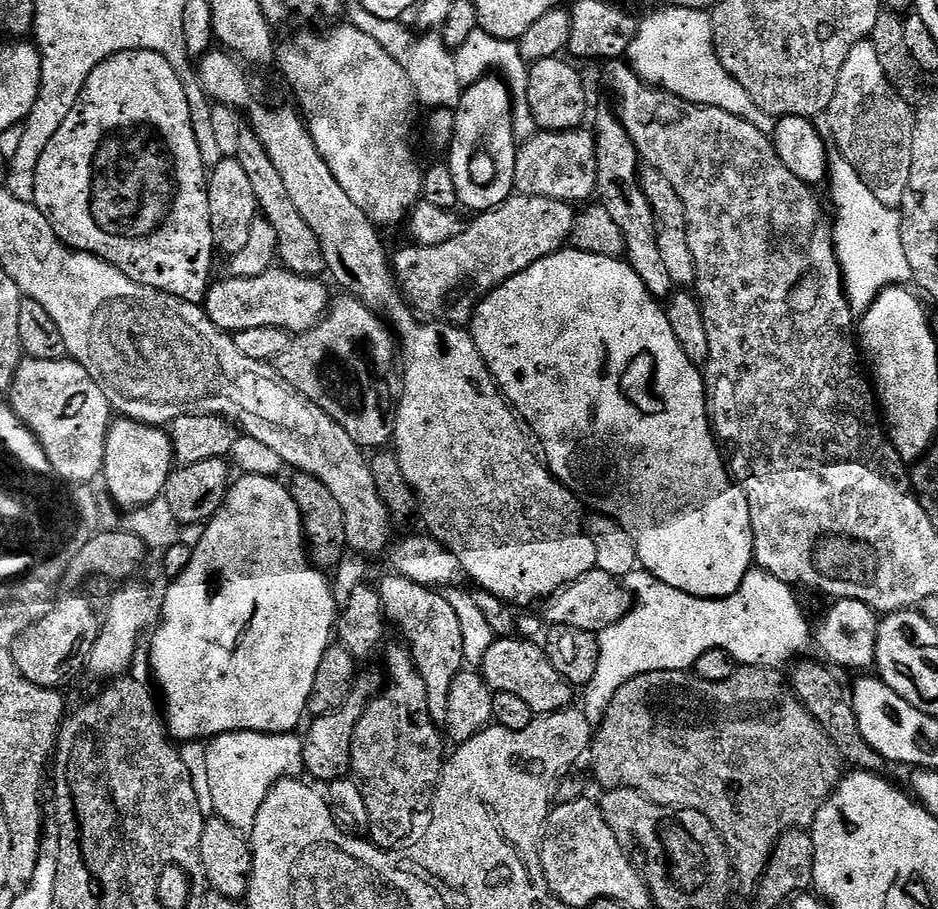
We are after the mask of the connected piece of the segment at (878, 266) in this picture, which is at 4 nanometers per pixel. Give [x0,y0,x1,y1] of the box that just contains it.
[827,146,912,314]

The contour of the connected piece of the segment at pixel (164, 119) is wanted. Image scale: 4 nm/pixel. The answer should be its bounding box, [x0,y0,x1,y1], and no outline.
[34,49,218,301]

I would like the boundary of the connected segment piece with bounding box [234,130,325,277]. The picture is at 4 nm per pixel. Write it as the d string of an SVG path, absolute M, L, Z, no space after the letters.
M245 130L242 138L238 138L238 150L234 159L250 177L257 209L262 213L263 219L272 223L278 234L279 263L299 276L319 277L325 271L325 266L324 255L318 246L318 238L314 230L306 226L306 218L302 218L302 214L294 210L294 202L290 202L290 194L282 183L282 174L278 174L274 162L270 162L270 154L266 154L266 146L262 146L256 132Z

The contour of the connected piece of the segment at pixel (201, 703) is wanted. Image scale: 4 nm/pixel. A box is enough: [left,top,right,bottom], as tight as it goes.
[152,475,338,741]

